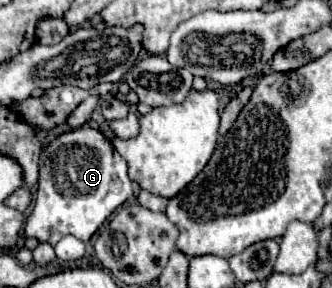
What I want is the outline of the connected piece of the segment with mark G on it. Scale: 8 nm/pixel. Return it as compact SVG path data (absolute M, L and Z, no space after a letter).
M80 127L66 131L40 153L36 203L26 219L24 237L34 237L50 245L56 245L66 235L88 241L108 215L132 197L132 193L126 161L98 129Z

